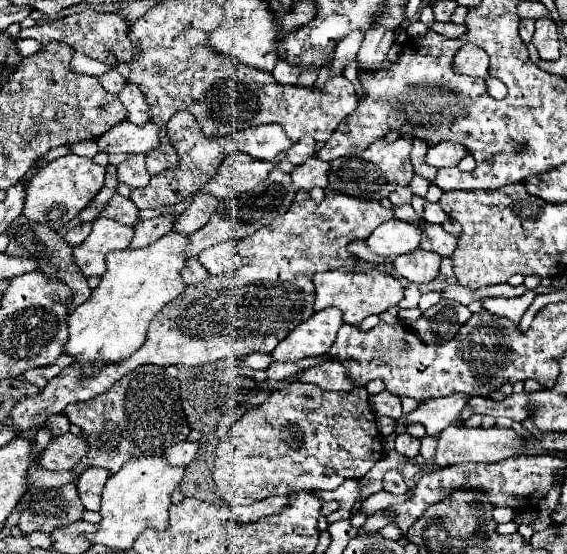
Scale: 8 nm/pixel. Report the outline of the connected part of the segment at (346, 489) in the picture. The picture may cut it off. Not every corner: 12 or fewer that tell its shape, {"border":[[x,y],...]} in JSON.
{"border":[[345,480],[326,492],[330,501],[339,501],[339,509],[328,516],[328,522],[351,517],[352,507],[362,485],[358,480]]}

